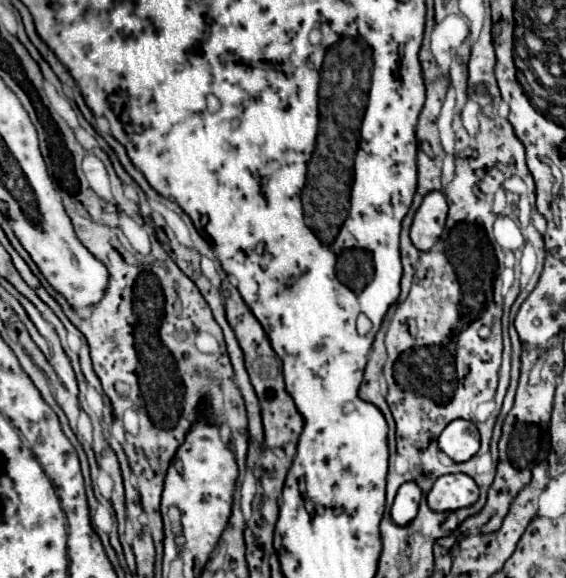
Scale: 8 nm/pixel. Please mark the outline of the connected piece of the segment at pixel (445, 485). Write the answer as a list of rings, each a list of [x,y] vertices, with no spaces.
[[[464,473],[442,475],[428,493],[428,505],[434,511],[456,511],[478,501],[478,485]]]

